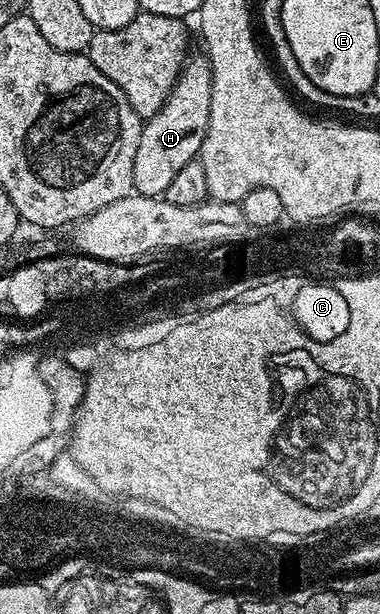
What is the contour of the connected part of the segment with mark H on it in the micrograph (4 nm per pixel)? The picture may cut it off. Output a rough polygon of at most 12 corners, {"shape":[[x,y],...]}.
{"shape":[[189,56],[143,122],[132,188],[163,198],[205,148],[212,68]]}

